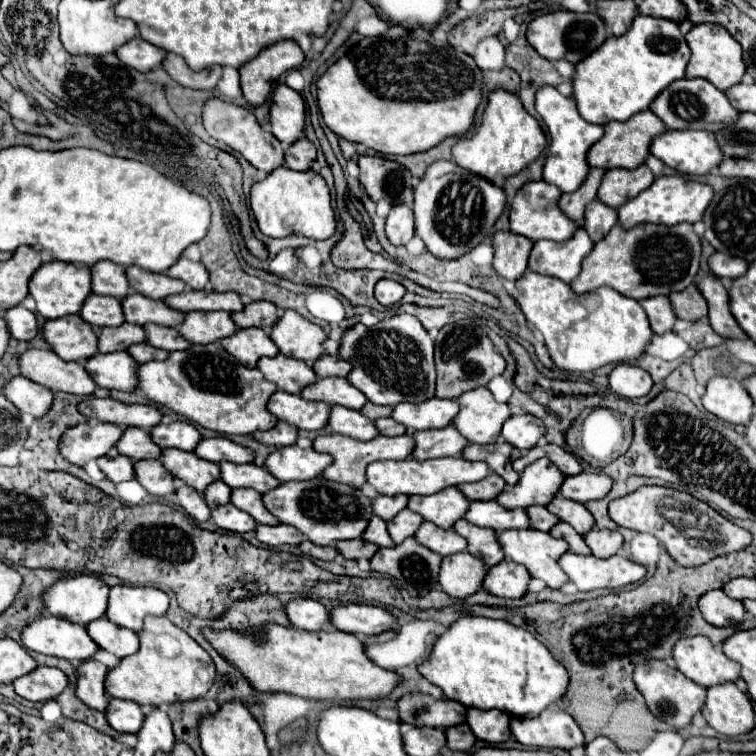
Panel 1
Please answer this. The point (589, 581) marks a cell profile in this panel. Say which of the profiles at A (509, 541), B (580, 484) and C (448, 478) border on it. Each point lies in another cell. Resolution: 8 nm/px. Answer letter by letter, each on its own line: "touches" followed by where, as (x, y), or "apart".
A: touches (562, 568)
B: apart
C: apart

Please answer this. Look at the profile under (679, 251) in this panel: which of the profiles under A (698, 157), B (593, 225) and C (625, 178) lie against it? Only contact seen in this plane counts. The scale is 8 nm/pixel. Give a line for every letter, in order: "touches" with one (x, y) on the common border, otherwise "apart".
A: apart
B: touches (607, 233)
C: apart

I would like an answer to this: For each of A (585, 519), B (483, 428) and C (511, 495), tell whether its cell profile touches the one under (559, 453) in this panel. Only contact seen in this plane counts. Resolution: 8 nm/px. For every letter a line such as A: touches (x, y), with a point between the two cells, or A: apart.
A: apart
B: apart
C: touches (548, 459)

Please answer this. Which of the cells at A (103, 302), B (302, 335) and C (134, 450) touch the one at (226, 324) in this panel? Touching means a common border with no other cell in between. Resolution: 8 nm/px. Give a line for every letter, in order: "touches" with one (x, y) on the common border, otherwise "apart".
A: apart
B: apart
C: apart

